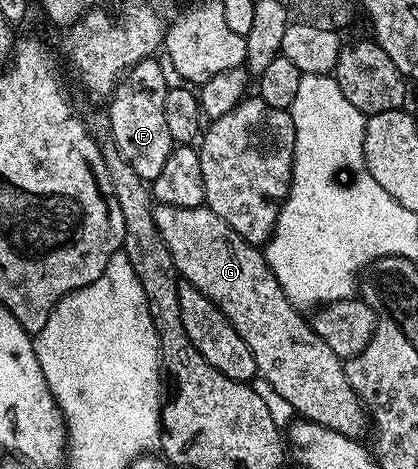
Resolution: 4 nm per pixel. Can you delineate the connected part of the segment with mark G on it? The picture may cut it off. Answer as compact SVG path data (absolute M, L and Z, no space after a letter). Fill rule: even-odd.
M155 203L154 217L172 254L172 262L179 277L196 286L196 290L207 296L222 311L224 318L232 322L236 334L240 334L248 350L252 350L252 358L258 367L257 375L263 376L270 383L269 391L284 398L299 417L328 426L345 436L361 437L362 427L366 424L367 409L348 382L343 361L318 337L307 317L305 320L298 313L301 311L291 304L284 290L276 282L265 255L255 245L240 238L240 234L229 228L211 208L181 208Z

